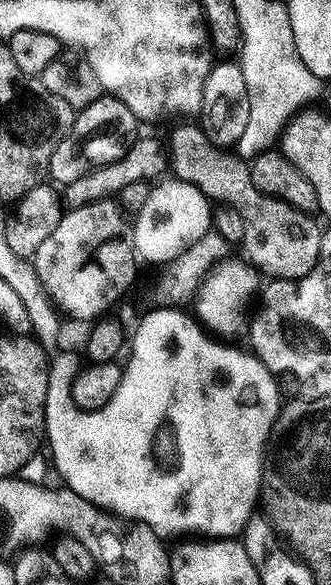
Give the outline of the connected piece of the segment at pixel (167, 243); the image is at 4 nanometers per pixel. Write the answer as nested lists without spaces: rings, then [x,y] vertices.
[[[164,179],[152,185],[150,199],[146,199],[142,211],[135,214],[132,234],[137,250],[168,249],[171,245],[179,243],[180,236],[183,233],[202,235],[198,233],[209,232],[212,229],[214,209],[208,200],[208,196],[189,181],[168,180]]]

